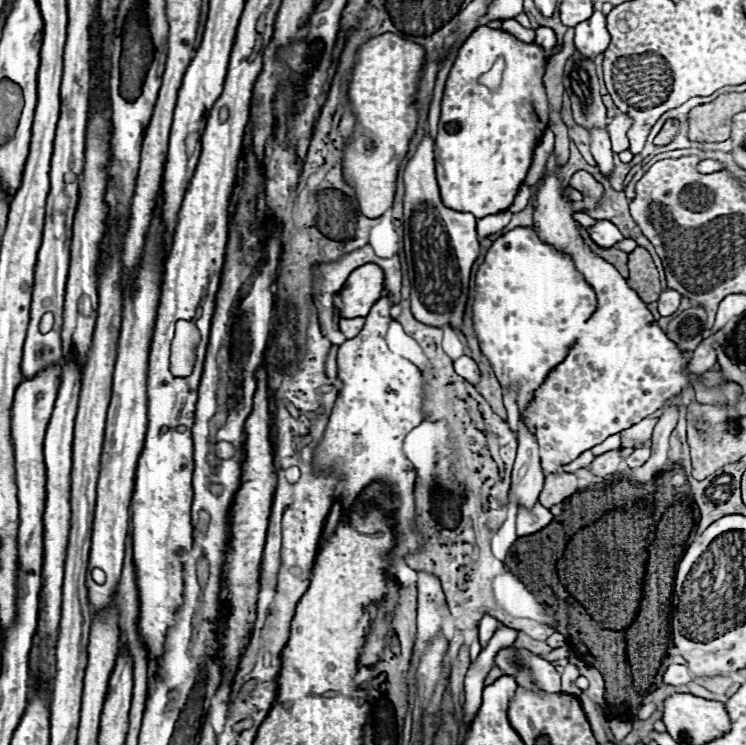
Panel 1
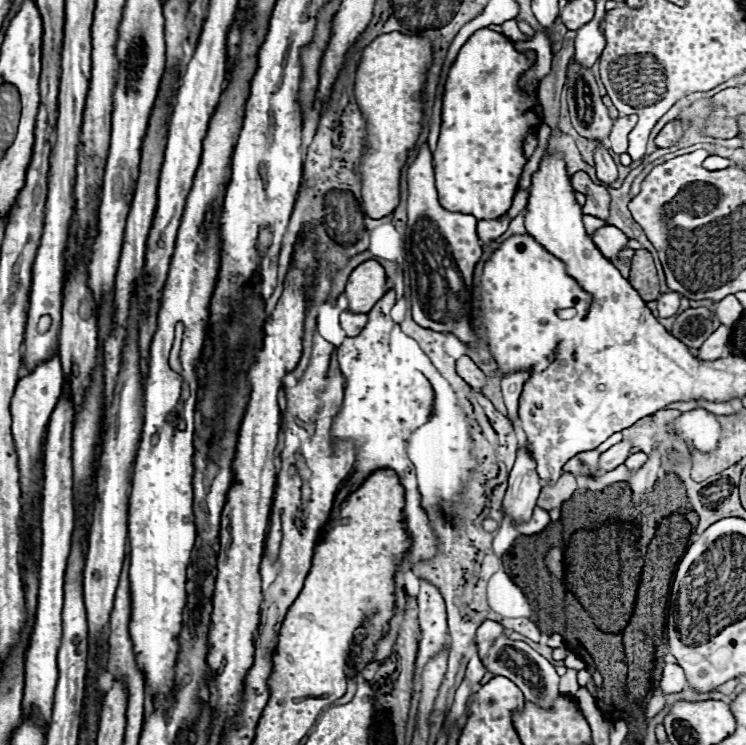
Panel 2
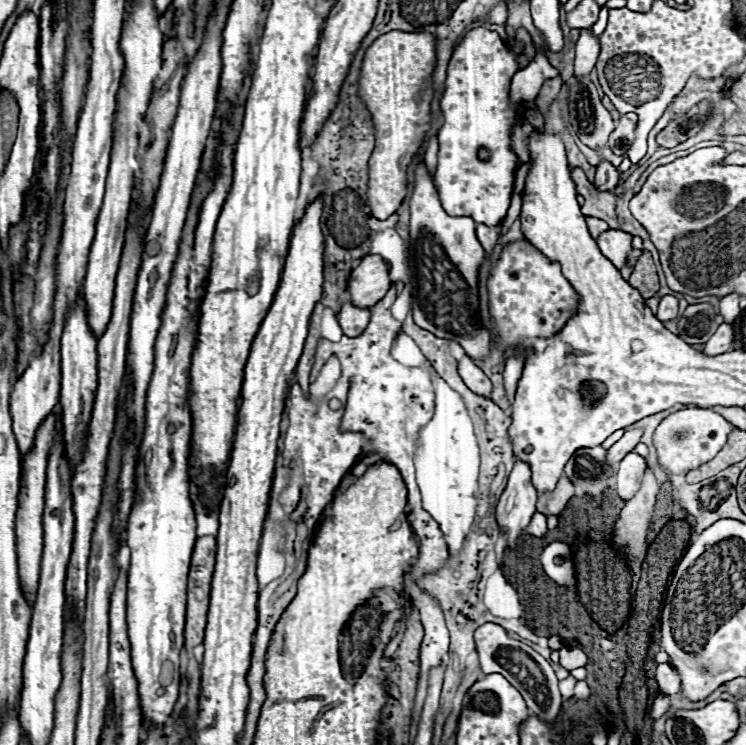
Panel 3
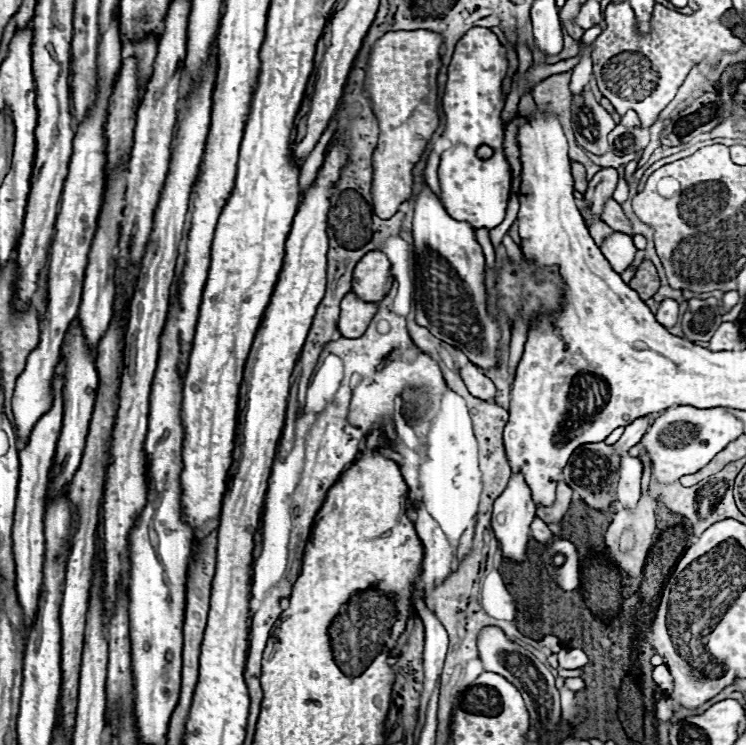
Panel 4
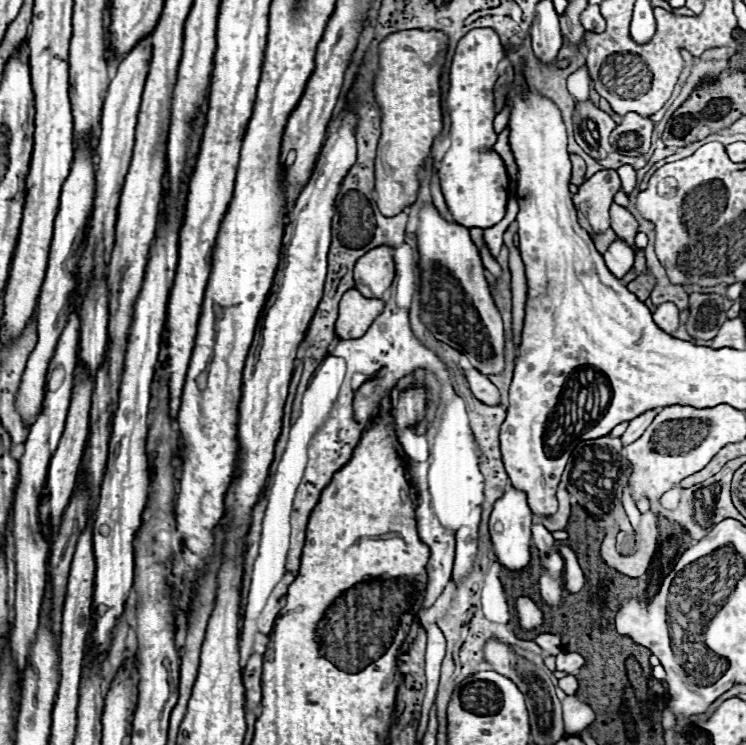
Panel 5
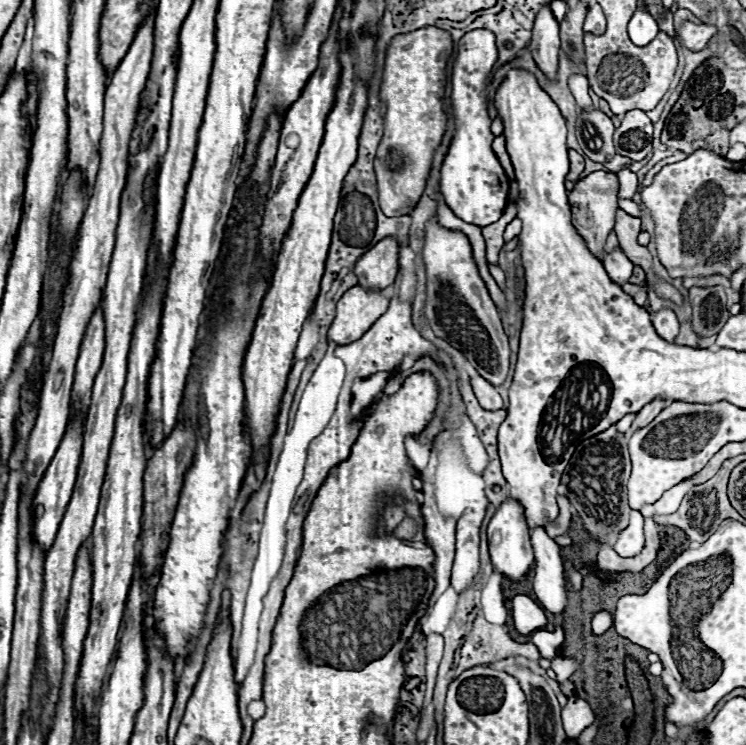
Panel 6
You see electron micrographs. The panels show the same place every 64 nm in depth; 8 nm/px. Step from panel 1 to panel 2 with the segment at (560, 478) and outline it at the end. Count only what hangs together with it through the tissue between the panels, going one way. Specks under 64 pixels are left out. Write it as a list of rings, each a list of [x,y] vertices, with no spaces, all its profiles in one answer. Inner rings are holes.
[[[562,474],[558,478],[556,484],[548,484],[542,488],[540,498],[538,498],[538,506],[544,510],[552,510],[556,506],[560,506],[562,502],[566,502],[572,494],[576,492],[576,478],[572,474]]]

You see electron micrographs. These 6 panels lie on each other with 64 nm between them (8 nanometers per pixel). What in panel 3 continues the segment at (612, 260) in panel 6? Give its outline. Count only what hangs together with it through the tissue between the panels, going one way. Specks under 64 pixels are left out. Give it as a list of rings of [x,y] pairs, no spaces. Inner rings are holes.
[[[604,230],[598,238],[596,238],[602,254],[616,266],[622,268],[626,264],[628,252],[632,250],[632,236],[622,232],[622,230]]]

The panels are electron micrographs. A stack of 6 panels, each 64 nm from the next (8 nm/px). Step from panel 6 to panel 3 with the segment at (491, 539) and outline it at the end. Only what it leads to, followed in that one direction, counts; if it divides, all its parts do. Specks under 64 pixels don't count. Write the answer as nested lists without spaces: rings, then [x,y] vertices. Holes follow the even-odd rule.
[[[518,460],[510,472],[508,486],[496,506],[498,526],[508,534],[508,546],[514,548],[524,534],[524,528],[530,524],[532,514],[536,512],[538,492],[532,484],[530,464]]]

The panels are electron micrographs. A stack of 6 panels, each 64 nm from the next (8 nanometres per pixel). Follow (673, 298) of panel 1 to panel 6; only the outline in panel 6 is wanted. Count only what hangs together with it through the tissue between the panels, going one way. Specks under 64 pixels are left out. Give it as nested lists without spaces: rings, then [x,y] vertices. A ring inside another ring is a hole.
[[[662,308],[662,310],[654,312],[652,324],[654,324],[656,332],[668,342],[674,342],[674,338],[678,336],[678,318],[676,318],[674,310],[670,310],[670,308]]]

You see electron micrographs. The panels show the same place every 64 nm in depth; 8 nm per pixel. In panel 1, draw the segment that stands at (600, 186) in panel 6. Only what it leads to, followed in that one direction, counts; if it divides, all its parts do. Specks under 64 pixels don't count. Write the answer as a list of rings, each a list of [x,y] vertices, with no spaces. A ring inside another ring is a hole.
[[[592,128],[590,130],[590,152],[594,160],[598,162],[602,174],[610,176],[614,170],[612,164],[612,148],[610,148],[610,136],[606,128]]]

